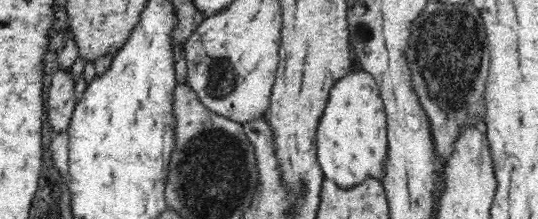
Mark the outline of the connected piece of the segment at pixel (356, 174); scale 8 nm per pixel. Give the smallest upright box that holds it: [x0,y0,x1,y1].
[316,68,387,189]

